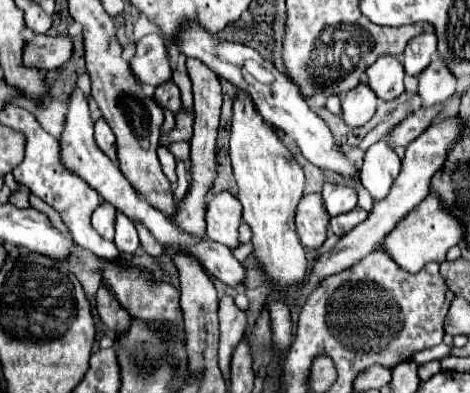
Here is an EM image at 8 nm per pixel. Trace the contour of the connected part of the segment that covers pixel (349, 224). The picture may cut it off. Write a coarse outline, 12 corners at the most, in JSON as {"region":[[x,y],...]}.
{"region":[[363,208],[331,218],[335,236],[345,236],[367,218]]}

